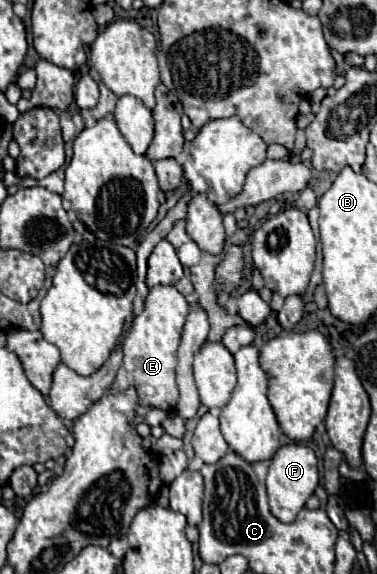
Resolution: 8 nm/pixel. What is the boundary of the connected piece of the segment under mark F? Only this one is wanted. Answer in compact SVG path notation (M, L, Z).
M290 443L290 445L280 447L276 455L272 457L268 477L266 477L272 515L278 517L282 523L292 523L298 511L308 501L308 497L314 493L316 485L318 485L318 461L316 461L314 451L300 443Z

